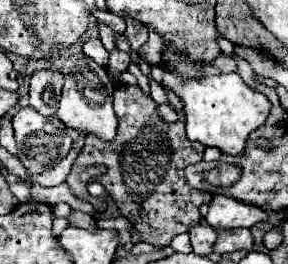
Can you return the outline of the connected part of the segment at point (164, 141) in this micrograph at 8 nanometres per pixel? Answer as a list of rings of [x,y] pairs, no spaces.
[[[119,85],[119,91],[113,93],[113,109],[119,119],[115,139],[103,141],[97,135],[87,135],[85,147],[67,177],[67,185],[75,197],[89,201],[97,209],[101,203],[87,193],[87,183],[83,183],[79,177],[89,167],[105,165],[107,171],[97,175],[95,181],[107,189],[121,215],[131,221],[145,243],[157,247],[169,245],[175,235],[187,233],[199,223],[199,207],[209,203],[213,197],[211,193],[189,187],[183,179],[183,169],[203,159],[205,145],[191,143],[187,139],[185,123],[181,119],[175,123],[163,121],[157,111],[157,103],[145,95],[139,85]]]

